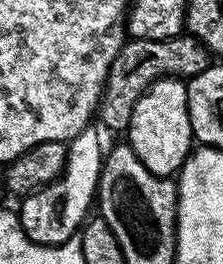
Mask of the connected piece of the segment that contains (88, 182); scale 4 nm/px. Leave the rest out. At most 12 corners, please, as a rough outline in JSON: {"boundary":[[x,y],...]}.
{"boundary":[[97,127],[69,141],[61,176],[21,201],[24,234],[63,244],[102,173]]}

